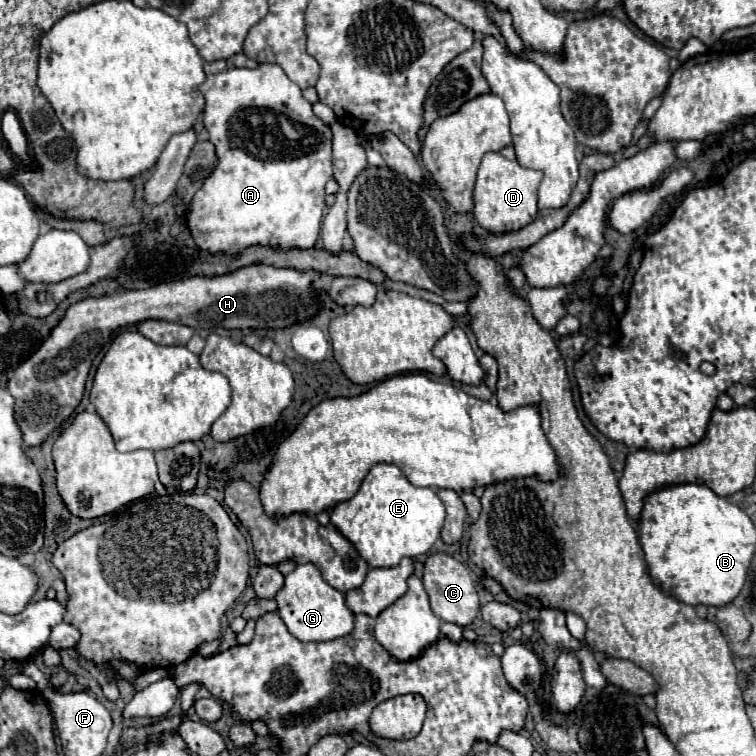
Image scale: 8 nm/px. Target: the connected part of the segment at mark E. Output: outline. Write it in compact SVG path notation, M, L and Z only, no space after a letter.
M376 464L364 478L354 498L332 508L330 524L336 526L374 568L394 568L402 558L426 554L440 538L446 508L432 488L412 486L394 464Z

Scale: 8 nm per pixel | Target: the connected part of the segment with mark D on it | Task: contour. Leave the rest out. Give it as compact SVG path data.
M488 152L482 158L478 178L476 178L476 188L474 188L472 214L476 222L494 234L516 232L528 226L538 214L536 190L538 190L540 180L542 180L542 174L538 170L522 168L518 162L508 160L498 152Z

